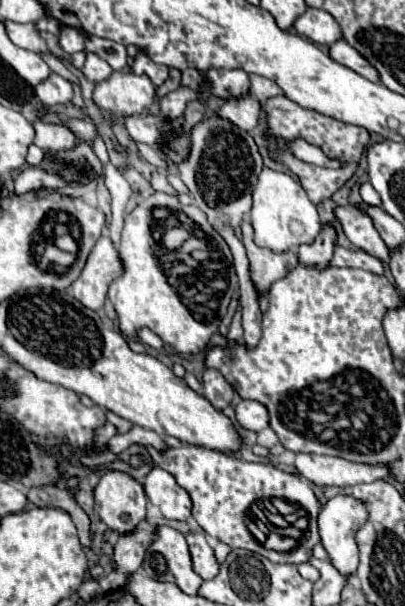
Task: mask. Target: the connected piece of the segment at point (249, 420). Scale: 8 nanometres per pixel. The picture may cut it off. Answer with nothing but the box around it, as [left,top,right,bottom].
[235,400,269,432]

